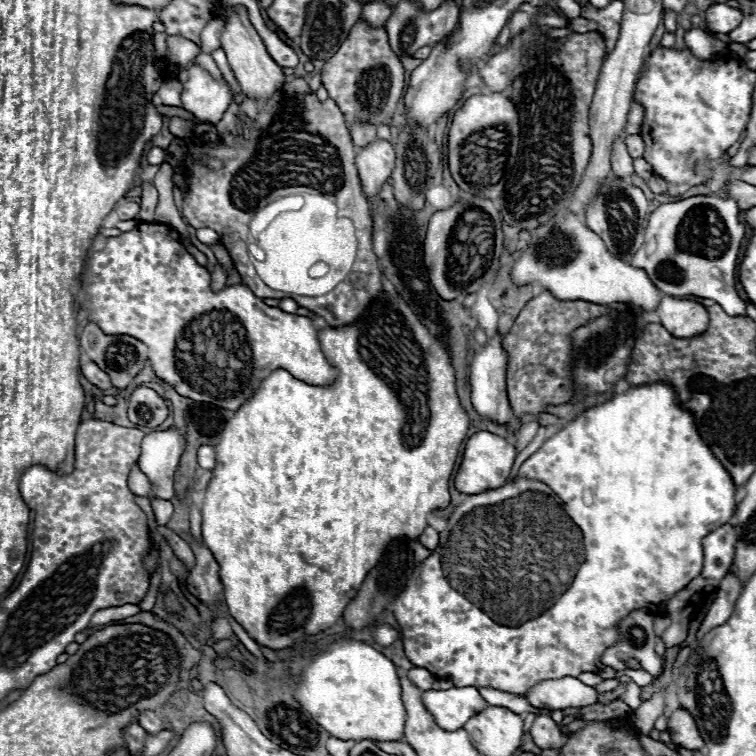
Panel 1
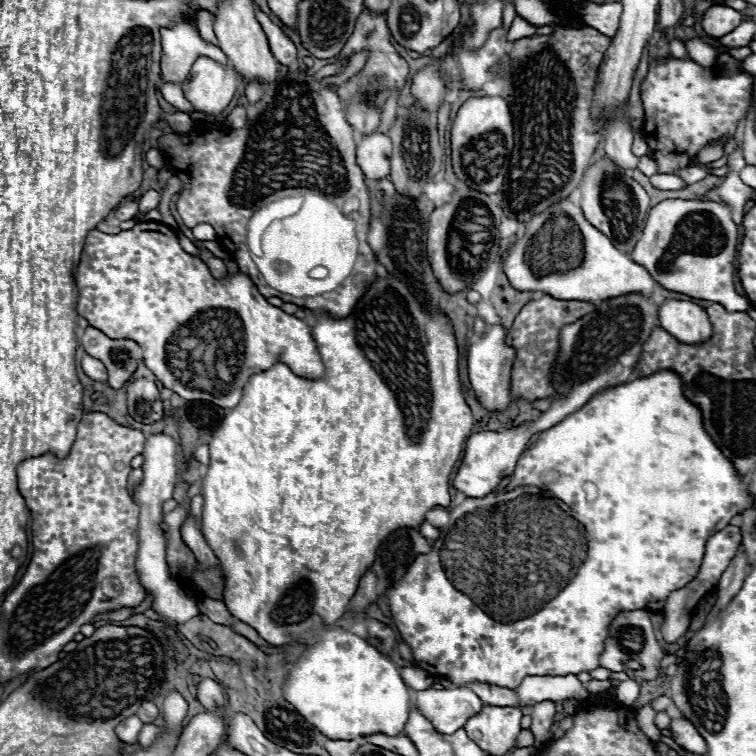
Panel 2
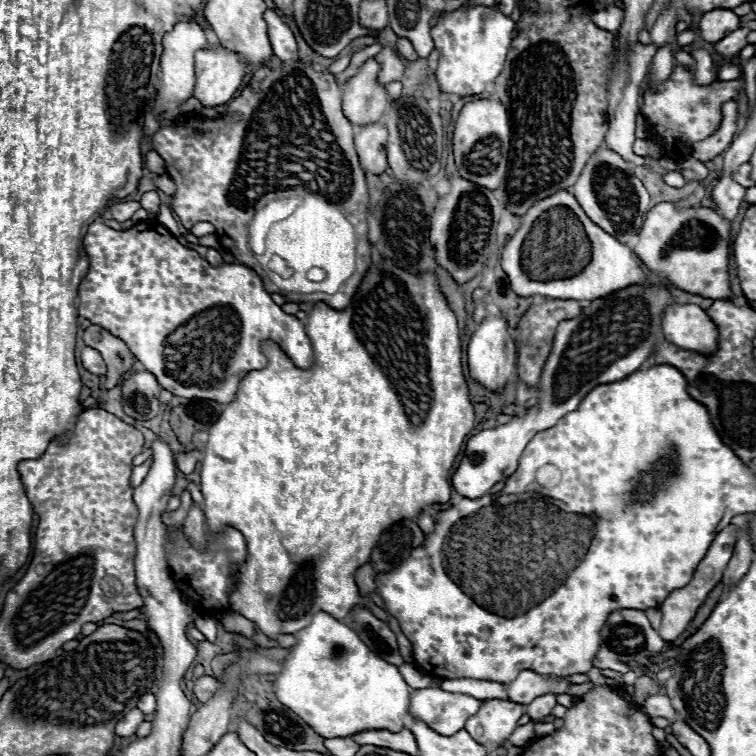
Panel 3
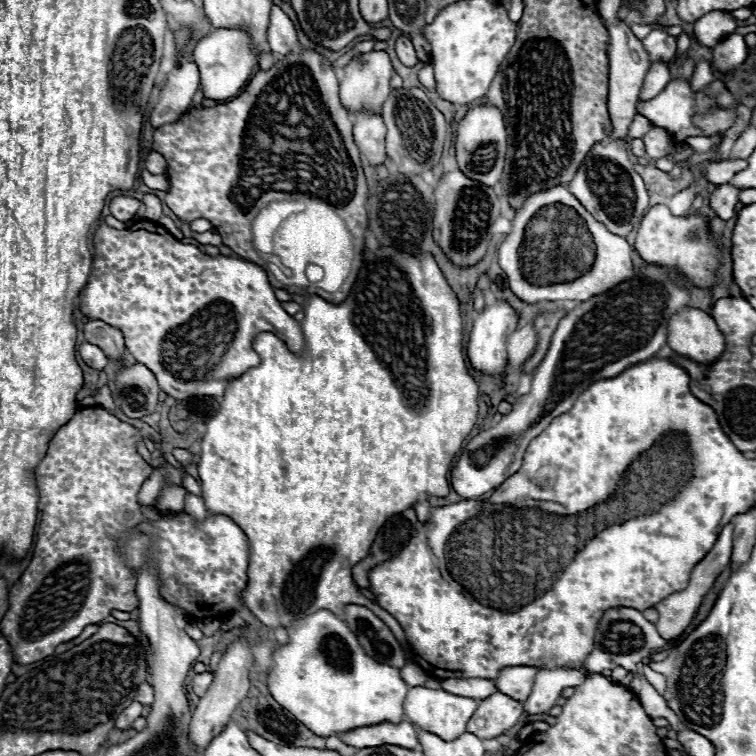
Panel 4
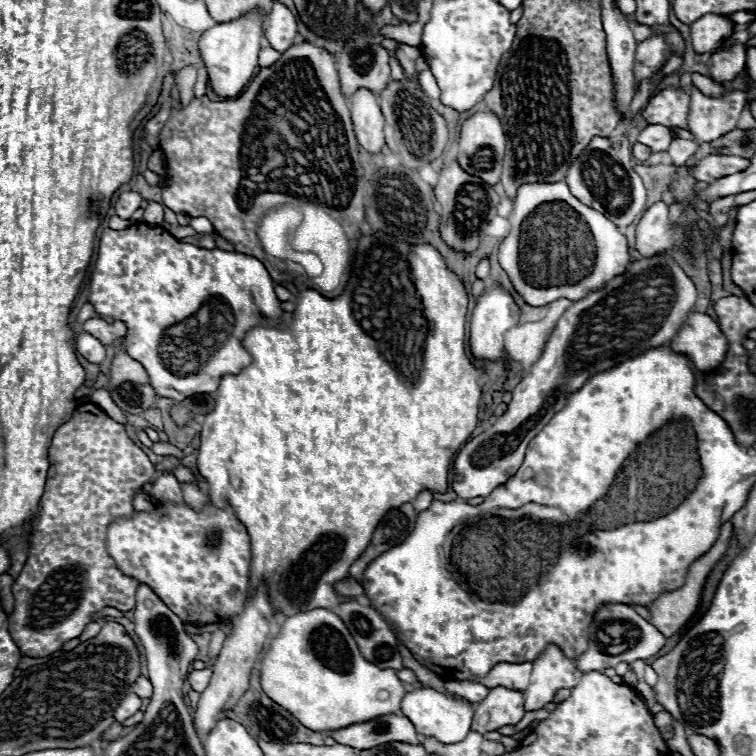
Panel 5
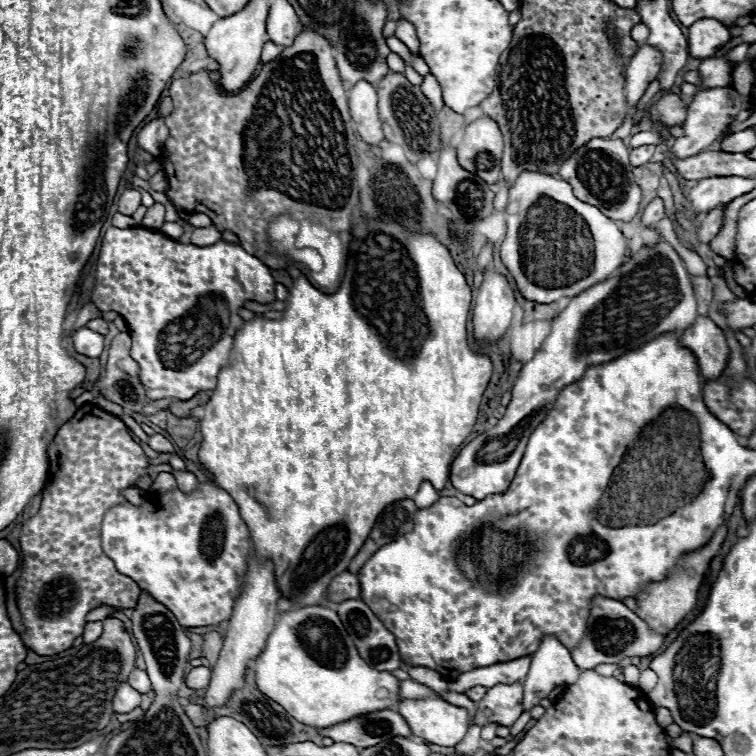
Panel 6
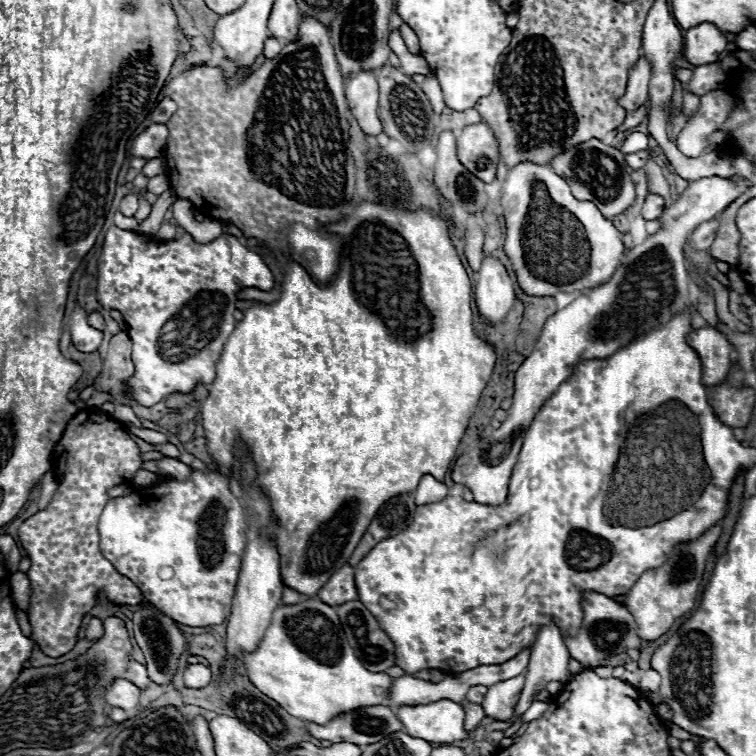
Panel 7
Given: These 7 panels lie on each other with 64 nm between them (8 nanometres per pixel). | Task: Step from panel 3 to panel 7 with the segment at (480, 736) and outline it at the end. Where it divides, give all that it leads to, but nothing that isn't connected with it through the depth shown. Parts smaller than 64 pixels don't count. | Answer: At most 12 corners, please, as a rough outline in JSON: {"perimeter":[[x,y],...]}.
{"perimeter":[[524,674],[490,686],[484,714],[510,722]]}

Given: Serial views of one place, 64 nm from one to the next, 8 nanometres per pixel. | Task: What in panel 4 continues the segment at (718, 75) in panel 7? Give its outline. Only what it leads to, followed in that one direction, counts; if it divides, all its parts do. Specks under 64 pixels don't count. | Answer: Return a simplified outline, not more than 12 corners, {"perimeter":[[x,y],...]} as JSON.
{"perimeter":[[740,34],[714,46],[712,66],[732,72],[746,60],[748,48]]}

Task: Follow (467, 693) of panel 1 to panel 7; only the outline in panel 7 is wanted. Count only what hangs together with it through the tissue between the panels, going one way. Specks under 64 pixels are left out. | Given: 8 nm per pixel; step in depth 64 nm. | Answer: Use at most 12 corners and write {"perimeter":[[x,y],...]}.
{"perimeter":[[452,700],[396,708],[406,732],[432,744],[466,738]]}

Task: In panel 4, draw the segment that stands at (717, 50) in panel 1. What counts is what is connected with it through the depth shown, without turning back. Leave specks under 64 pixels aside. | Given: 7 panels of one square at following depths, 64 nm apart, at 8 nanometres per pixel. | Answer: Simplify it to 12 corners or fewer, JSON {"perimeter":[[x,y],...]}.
{"perimeter":[[708,60],[696,64],[690,86],[698,92],[716,80]]}

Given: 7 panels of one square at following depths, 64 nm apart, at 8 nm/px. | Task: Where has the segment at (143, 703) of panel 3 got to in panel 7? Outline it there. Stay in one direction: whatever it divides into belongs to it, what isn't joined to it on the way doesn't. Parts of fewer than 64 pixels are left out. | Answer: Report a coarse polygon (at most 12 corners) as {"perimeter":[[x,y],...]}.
{"perimeter":[[130,660],[124,678],[138,688],[150,684],[146,666]]}

